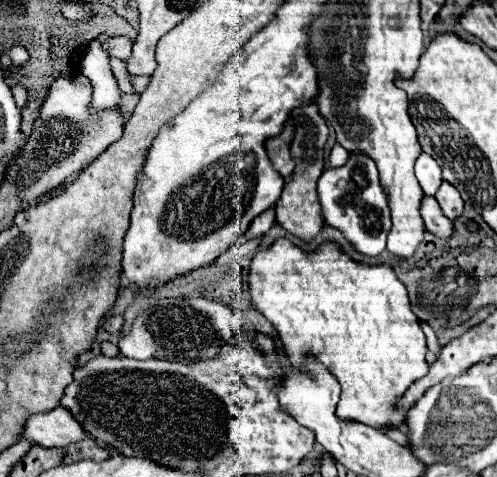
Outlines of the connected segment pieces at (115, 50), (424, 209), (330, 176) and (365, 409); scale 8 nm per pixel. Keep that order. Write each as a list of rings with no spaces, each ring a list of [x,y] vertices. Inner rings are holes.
[[[115,36],[115,38],[109,38],[107,42],[103,42],[103,50],[107,50],[109,56],[115,56],[119,60],[127,60],[131,56],[131,42],[129,42],[129,38]]]
[[[433,196],[421,198],[421,218],[425,222],[425,228],[431,232],[437,232],[437,236],[449,236],[453,232],[451,220],[443,216],[443,212]]]
[[[349,152],[349,160],[343,166],[323,170],[317,182],[317,196],[325,222],[343,230],[357,252],[377,256],[385,250],[387,234],[391,230],[391,210],[373,158],[363,152]]]
[[[279,238],[275,240],[267,250],[259,250],[255,254],[255,258],[251,260],[251,266],[249,266],[249,276],[247,276],[247,282],[249,282],[249,294],[251,294],[251,302],[253,302],[253,308],[263,314],[275,328],[277,328],[277,334],[283,342],[283,350],[287,356],[291,356],[291,360],[295,360],[295,364],[299,364],[299,356],[303,352],[311,352],[315,356],[319,356],[319,360],[337,376],[339,384],[341,384],[341,400],[337,404],[337,414],[339,418],[347,418],[347,420],[357,420],[357,422],[363,422],[363,424],[371,424],[373,428],[385,428],[389,424],[395,424],[395,426],[401,426],[403,424],[403,416],[405,414],[399,414],[399,410],[395,410],[395,400],[421,376],[427,374],[427,362],[425,362],[425,354],[427,354],[427,344],[425,344],[425,334],[421,330],[421,326],[417,324],[417,316],[411,312],[411,306],[409,306],[409,296],[407,296],[407,288],[405,284],[395,276],[395,270],[389,266],[389,264],[379,264],[379,266],[369,266],[369,264],[361,264],[361,262],[355,262],[353,258],[349,258],[341,246],[337,242],[323,242],[317,250],[305,250],[305,248],[299,248],[295,246],[291,240],[285,240],[285,238]]]

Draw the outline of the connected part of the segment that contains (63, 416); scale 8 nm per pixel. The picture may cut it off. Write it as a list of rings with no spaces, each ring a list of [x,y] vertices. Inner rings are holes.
[[[61,406],[29,416],[23,428],[23,436],[47,448],[67,446],[69,442],[87,438],[83,428],[79,428],[79,422]]]

